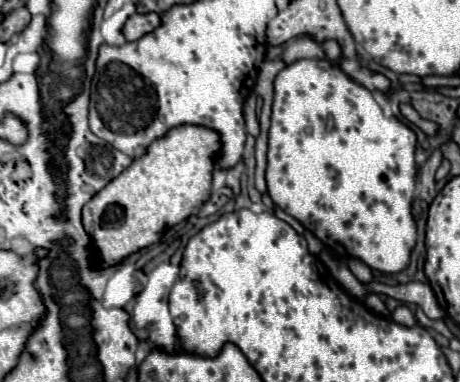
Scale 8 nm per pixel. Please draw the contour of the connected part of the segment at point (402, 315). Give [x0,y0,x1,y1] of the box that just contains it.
[391,305,415,327]

